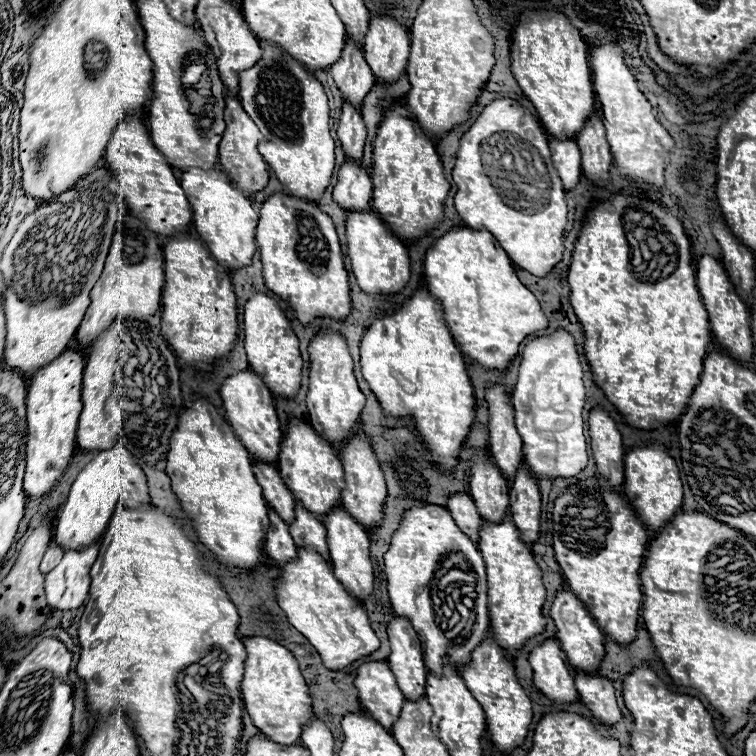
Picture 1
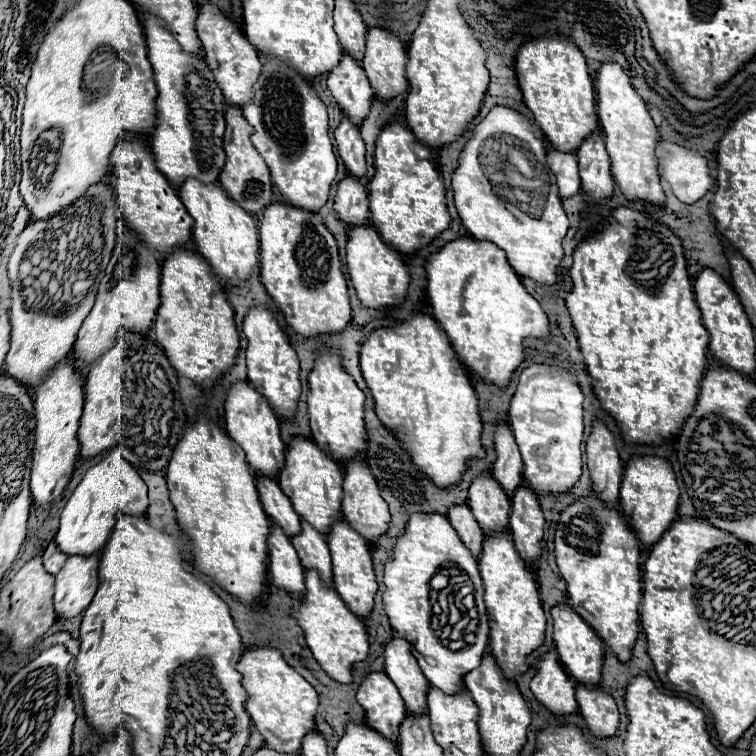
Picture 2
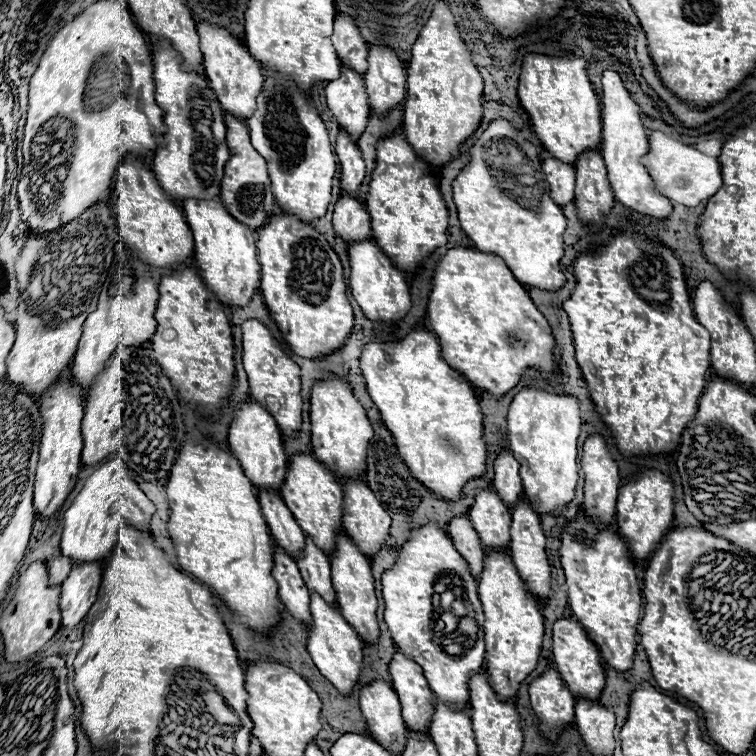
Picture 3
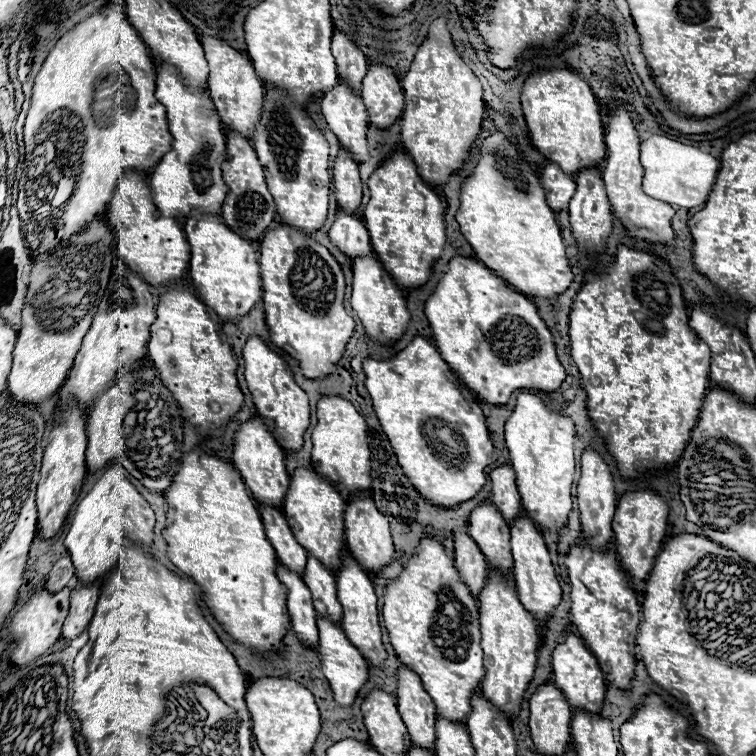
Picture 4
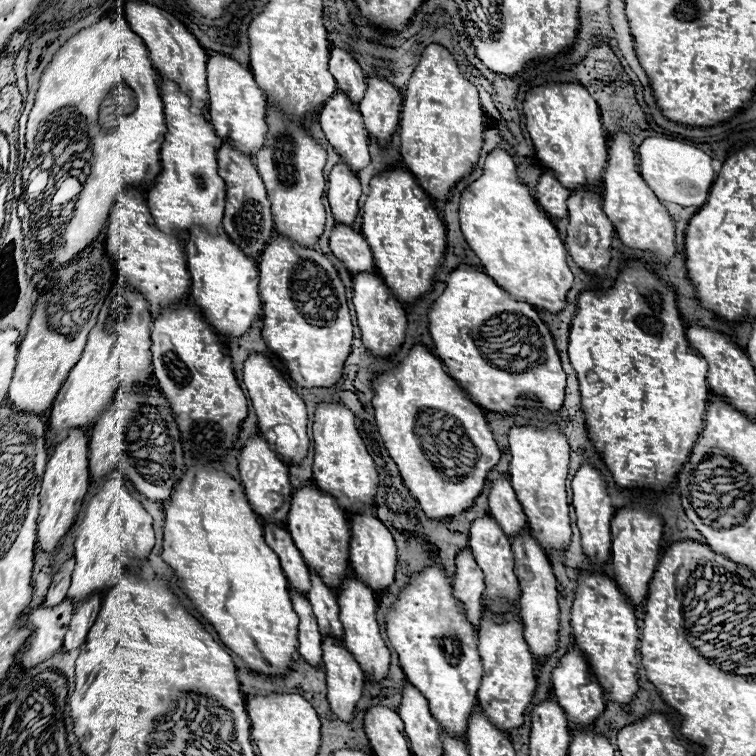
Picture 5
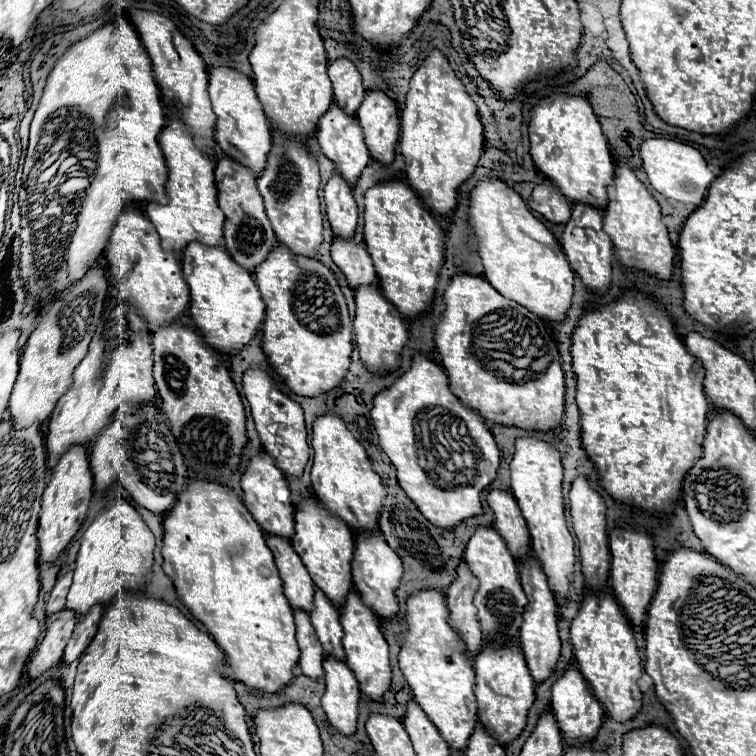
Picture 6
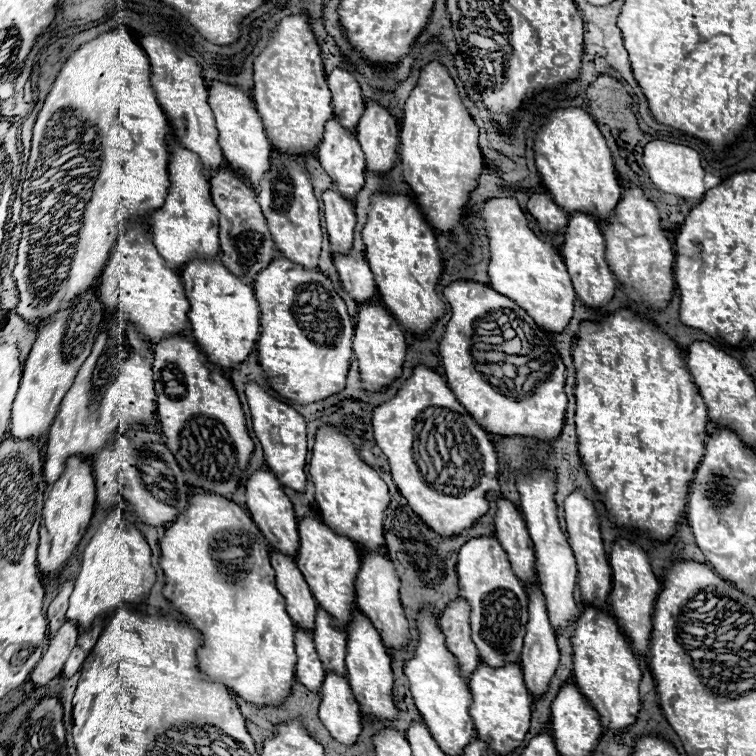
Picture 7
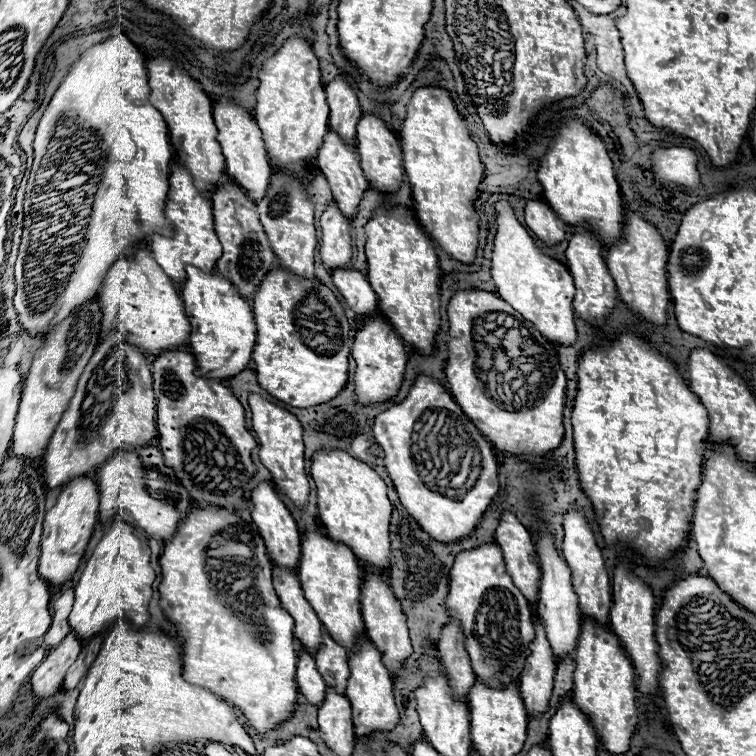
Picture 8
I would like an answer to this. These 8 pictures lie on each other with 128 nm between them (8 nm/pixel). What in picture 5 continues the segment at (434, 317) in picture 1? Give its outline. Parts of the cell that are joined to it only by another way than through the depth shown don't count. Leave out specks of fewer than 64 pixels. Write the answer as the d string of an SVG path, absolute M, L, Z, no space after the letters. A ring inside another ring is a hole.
M416 344L394 370L378 374L372 380L372 388L378 432L404 476L404 484L408 484L412 496L420 500L426 516L444 520L470 508L480 494L488 472L500 460L498 444L492 438L482 408L476 406L458 382L446 374L442 360L422 344ZM422 448L450 448L452 452L448 452L448 456L460 456L460 460L472 468L472 474L458 482L446 480L442 468L436 468Z

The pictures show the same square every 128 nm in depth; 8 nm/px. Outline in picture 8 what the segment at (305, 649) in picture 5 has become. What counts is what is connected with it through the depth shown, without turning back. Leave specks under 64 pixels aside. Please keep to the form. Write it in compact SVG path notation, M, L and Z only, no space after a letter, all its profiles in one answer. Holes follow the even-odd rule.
M300 650L300 656L298 656L296 682L298 682L300 692L306 696L306 700L310 704L320 706L324 702L324 696L326 696L324 678L320 676L320 672L316 668L314 656L310 652L306 652L306 650Z

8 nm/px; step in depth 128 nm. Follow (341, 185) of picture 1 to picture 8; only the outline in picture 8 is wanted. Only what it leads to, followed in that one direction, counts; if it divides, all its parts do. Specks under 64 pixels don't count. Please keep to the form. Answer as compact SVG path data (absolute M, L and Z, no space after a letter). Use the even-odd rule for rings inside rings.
M336 268L332 272L334 284L344 296L346 304L356 312L356 314L368 314L378 310L378 298L376 292L372 290L370 282L360 270L354 268Z

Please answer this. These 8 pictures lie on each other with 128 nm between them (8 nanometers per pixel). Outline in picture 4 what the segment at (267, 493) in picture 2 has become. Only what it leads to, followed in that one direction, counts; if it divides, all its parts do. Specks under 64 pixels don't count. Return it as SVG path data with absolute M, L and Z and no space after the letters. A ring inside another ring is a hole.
M260 504L260 516L264 520L266 536L276 548L280 564L288 564L288 568L300 574L300 568L304 568L304 560L308 560L308 552L294 538L284 512L280 508Z

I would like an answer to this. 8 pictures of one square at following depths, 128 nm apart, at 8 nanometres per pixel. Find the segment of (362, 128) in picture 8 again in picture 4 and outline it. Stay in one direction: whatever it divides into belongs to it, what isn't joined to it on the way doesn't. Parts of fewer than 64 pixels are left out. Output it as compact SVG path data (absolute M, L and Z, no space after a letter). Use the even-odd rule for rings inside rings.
M372 64L360 90L368 108L370 124L376 128L388 128L404 110L404 92L400 88L394 70L382 64Z

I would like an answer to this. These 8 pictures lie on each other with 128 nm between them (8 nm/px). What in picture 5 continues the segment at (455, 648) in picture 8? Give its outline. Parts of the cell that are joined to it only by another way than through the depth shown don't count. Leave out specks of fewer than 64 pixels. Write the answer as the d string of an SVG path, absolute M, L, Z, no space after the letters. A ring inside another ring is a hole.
M462 548L456 556L456 574L452 580L458 600L464 600L468 608L468 620L478 628L482 616L482 594L484 594L484 572L478 568L472 550Z

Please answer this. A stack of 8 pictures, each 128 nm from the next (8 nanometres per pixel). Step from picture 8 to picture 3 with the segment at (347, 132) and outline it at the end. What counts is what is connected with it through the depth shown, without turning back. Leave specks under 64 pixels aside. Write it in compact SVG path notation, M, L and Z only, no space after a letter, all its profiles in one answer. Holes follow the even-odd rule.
M336 14L334 20L334 34L332 44L342 60L342 64L348 64L350 68L356 68L356 72L364 74L368 64L368 44L362 40L358 26L354 24L354 18L348 14Z

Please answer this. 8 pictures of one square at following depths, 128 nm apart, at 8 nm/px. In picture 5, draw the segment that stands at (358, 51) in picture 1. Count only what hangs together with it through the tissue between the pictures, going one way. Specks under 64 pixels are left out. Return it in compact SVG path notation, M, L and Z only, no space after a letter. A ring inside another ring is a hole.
M336 92L324 104L320 112L320 126L328 142L354 172L370 164L368 132L364 128L362 114L358 112L358 104L354 104L344 92Z

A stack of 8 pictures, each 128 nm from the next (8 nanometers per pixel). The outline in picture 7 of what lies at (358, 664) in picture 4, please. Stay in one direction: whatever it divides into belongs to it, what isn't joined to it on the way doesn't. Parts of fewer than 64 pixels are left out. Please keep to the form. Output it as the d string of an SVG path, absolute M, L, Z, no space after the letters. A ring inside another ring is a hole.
M328 672L322 682L320 720L340 744L354 744L360 726L360 704L356 702L346 676Z

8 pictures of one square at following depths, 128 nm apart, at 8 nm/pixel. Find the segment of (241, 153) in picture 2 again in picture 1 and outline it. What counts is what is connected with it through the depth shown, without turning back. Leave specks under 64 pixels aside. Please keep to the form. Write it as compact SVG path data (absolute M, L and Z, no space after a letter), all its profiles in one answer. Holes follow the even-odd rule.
M234 94L226 96L224 120L226 120L226 130L224 130L222 142L218 146L220 164L222 164L224 172L228 172L228 176L232 176L232 180L236 180L236 184L240 184L240 188L244 188L244 196L250 196L250 200L254 200L254 196L256 196L254 192L264 190L268 184L268 164L258 154L258 142L262 140L262 134L256 128L256 124L252 122L252 118L244 112L240 100Z

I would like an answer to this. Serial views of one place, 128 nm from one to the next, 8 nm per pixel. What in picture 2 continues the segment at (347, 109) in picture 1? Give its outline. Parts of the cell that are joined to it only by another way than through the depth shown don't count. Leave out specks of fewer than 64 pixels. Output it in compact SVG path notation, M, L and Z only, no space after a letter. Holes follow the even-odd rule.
M348 116L342 118L340 126L334 130L334 140L338 146L338 154L344 160L348 174L364 176L366 160L364 160L364 140L360 136L360 128L350 122Z

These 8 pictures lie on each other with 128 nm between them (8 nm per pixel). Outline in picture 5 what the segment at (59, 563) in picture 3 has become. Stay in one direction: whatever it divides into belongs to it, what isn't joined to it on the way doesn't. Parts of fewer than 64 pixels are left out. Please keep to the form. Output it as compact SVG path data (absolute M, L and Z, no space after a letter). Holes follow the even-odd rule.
M70 558L70 560L66 560L66 562L60 566L60 570L54 574L44 604L56 606L56 604L60 604L60 600L66 598L66 592L68 592L68 586L70 586L70 574L72 574L72 570L74 570L74 560Z

